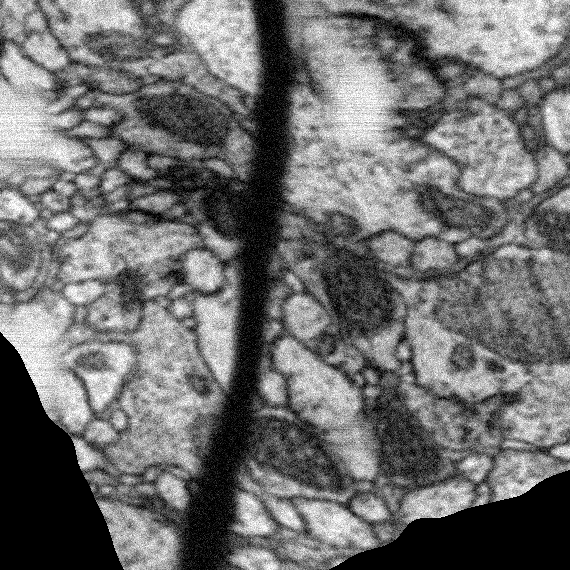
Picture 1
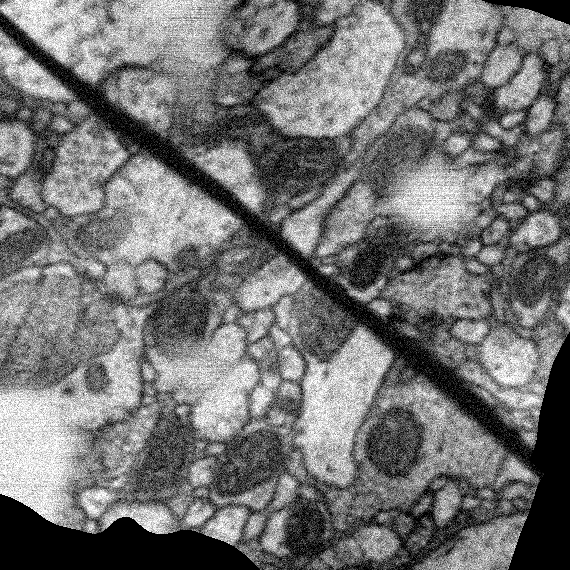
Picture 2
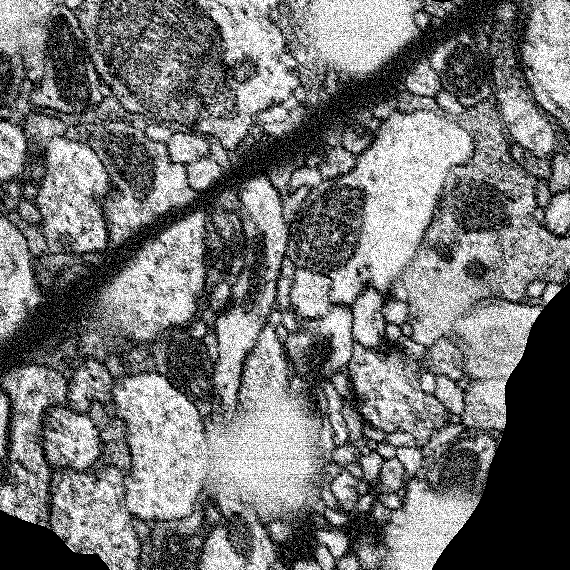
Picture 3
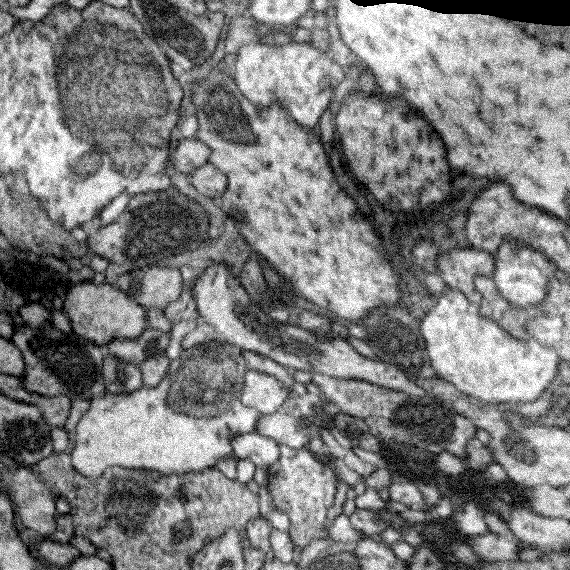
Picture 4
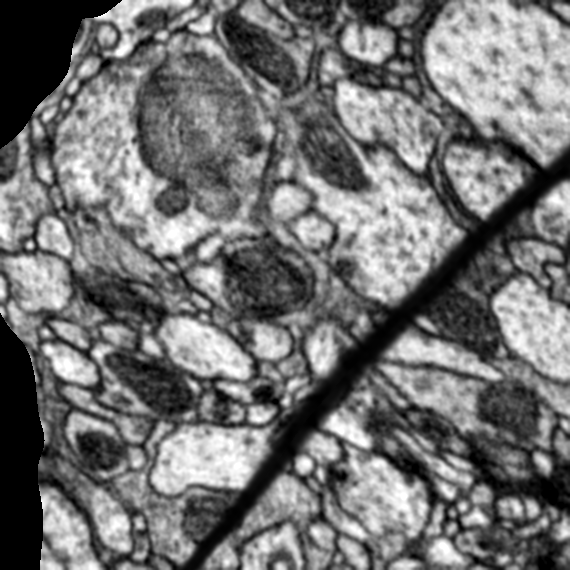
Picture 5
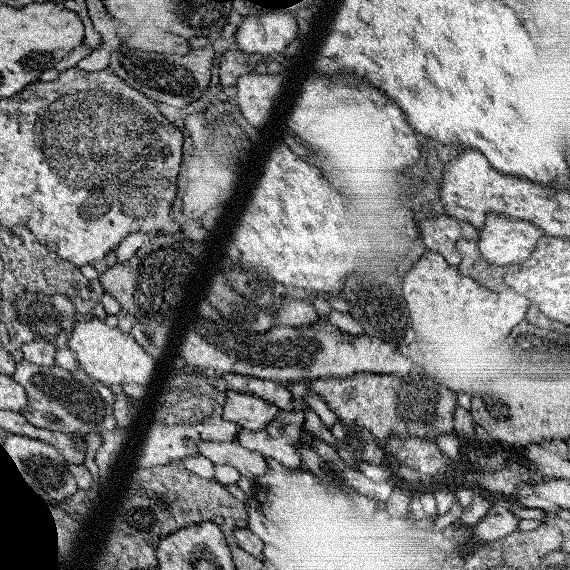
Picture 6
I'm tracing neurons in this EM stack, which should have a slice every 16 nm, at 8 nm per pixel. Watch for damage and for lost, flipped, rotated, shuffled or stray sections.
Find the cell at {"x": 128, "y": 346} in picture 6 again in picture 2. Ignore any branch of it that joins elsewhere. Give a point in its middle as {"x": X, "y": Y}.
{"x": 223, "y": 410}

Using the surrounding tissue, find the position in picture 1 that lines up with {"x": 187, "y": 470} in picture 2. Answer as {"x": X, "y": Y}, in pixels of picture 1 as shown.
{"x": 378, "y": 461}

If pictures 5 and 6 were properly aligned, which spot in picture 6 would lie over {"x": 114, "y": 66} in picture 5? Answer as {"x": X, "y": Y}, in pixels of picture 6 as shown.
{"x": 2, "y": 103}

